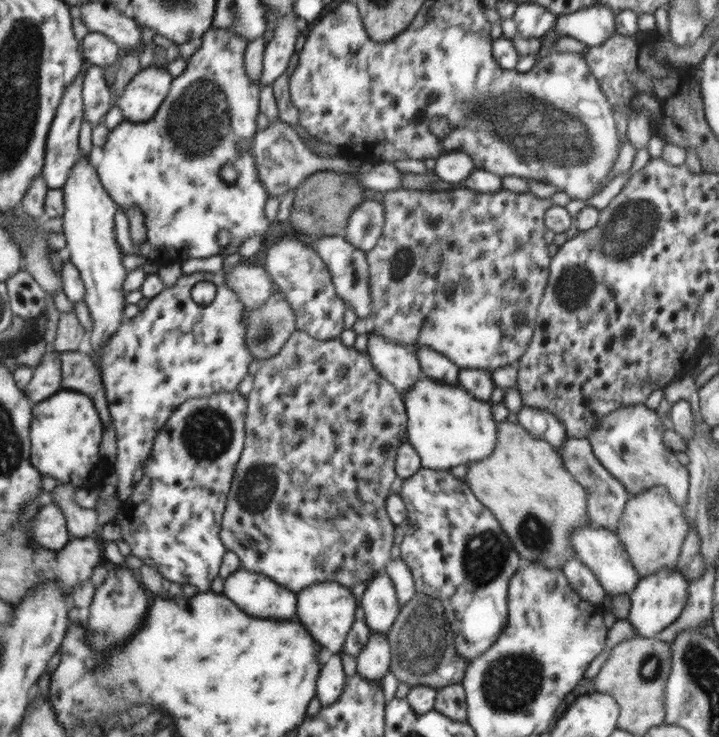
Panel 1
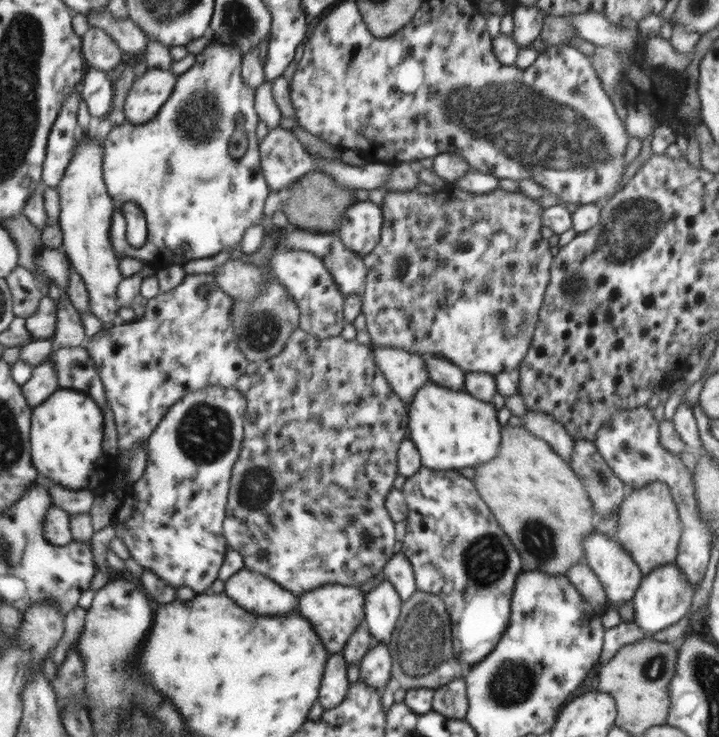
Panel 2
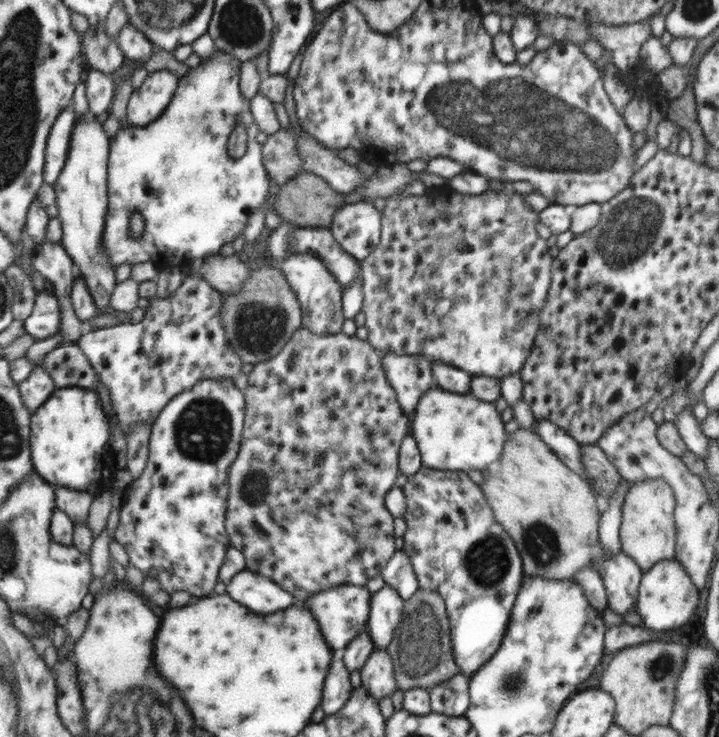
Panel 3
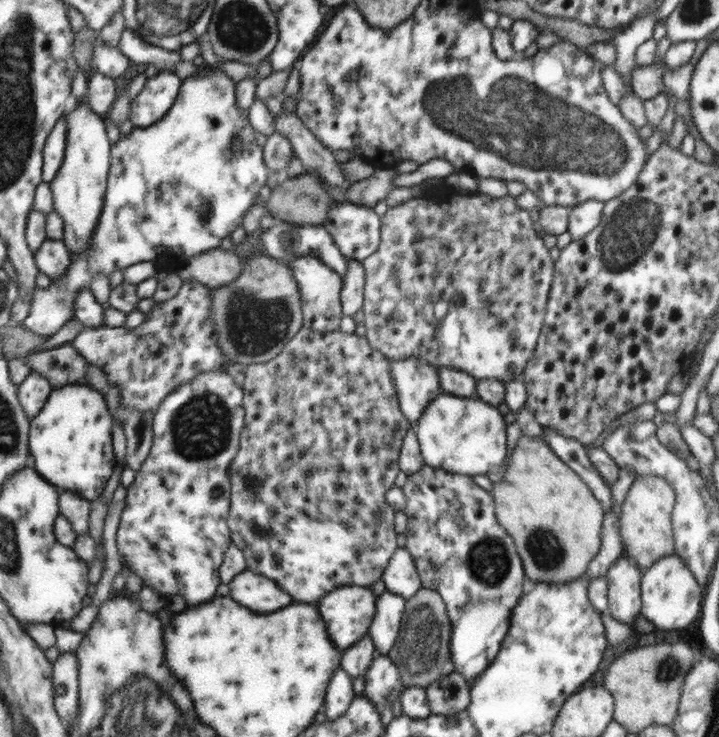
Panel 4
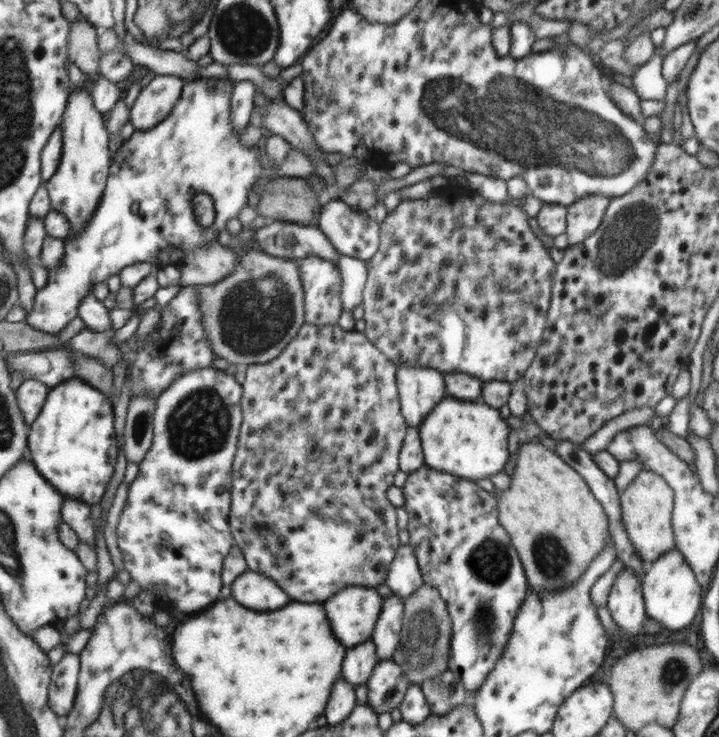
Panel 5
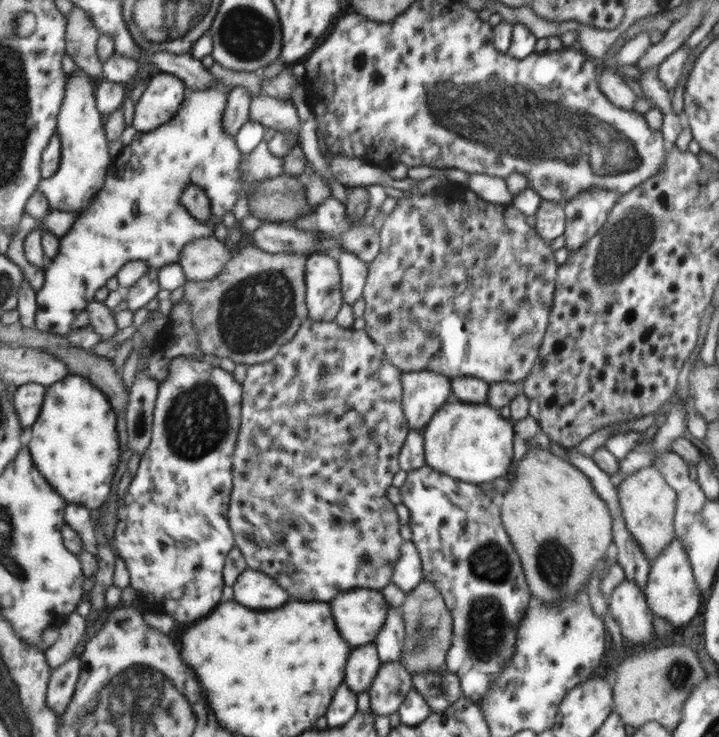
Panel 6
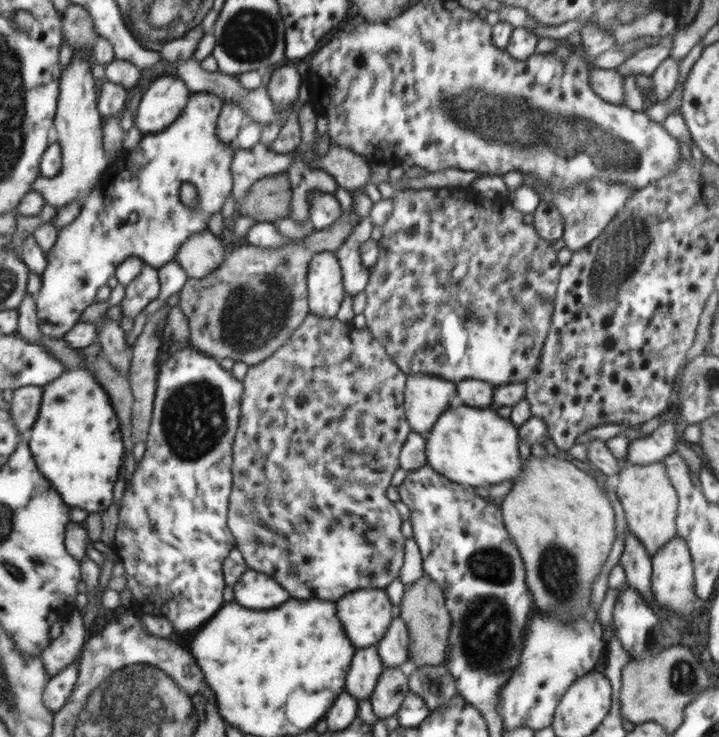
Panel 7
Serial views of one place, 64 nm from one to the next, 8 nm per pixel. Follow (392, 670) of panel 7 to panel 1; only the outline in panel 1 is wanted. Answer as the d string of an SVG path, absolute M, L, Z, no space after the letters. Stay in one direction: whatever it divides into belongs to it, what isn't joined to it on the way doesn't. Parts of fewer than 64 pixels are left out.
M371 633L371 639L356 660L356 673L368 681L382 682L382 677L390 670L391 653L388 635Z

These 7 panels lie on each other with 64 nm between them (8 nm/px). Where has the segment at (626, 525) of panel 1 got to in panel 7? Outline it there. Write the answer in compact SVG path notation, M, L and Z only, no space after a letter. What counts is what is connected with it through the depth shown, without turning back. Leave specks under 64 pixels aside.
M625 459L620 461L620 481L615 492L623 506L630 533L642 543L646 552L652 557L676 536L678 526L674 524L674 520L678 520L676 518L676 504L678 504L676 489L668 480L666 466L661 461L652 462L646 466L628 464Z

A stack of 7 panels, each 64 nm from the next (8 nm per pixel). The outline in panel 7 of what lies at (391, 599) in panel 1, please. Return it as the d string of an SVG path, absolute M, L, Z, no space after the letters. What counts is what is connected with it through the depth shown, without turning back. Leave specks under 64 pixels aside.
M396 613L386 636L376 645L384 665L390 667L400 666L404 669L409 669L408 643L407 626L402 618L398 616L398 613Z

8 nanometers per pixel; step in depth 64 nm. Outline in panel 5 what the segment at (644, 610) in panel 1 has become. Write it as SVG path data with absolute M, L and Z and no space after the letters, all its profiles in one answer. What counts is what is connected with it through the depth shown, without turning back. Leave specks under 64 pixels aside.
M678 548L665 553L658 560L649 564L641 579L648 618L660 622L664 628L668 630L686 628L700 612L702 588L700 588L695 571L691 569L687 559Z

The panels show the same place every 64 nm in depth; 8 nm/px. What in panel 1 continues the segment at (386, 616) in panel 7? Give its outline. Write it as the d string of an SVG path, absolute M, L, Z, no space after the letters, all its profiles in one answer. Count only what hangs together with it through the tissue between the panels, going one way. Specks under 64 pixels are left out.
M318 582L297 593L300 604L300 623L311 632L320 647L326 647L331 653L339 654L347 641L358 612L358 606L352 597L351 588L336 582Z

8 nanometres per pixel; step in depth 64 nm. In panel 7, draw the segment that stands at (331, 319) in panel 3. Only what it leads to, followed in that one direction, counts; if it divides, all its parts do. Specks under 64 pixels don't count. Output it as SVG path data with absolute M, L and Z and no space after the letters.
M334 251L315 254L308 277L308 302L312 314L334 318L344 300L345 290L341 266Z

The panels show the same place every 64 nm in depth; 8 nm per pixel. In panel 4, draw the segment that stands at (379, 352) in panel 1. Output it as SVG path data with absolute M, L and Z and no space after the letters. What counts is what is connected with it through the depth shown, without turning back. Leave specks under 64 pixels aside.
M418 357L390 360L399 406L408 421L416 424L442 391L439 372L435 366Z

